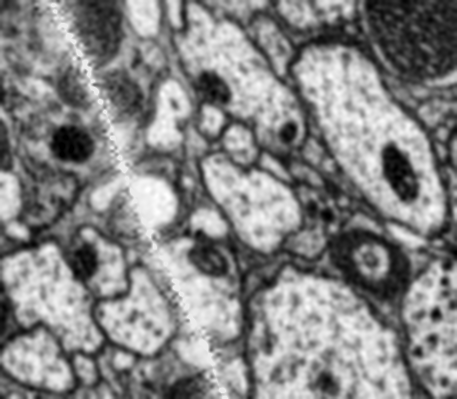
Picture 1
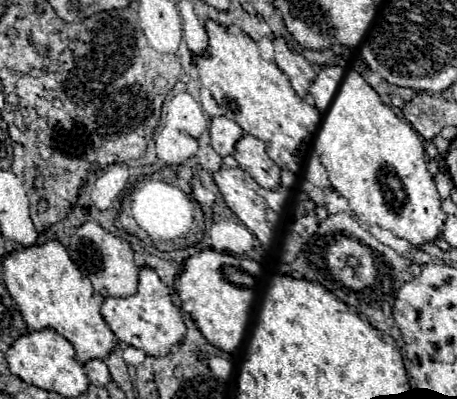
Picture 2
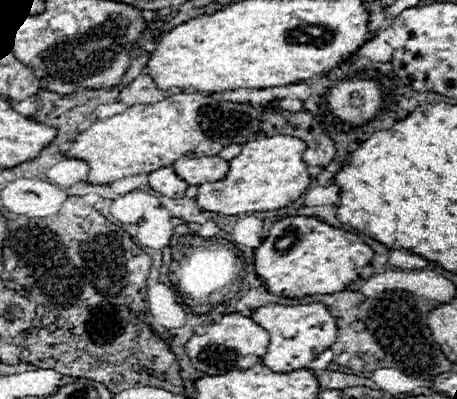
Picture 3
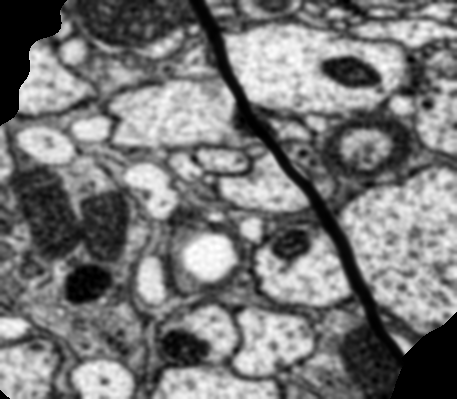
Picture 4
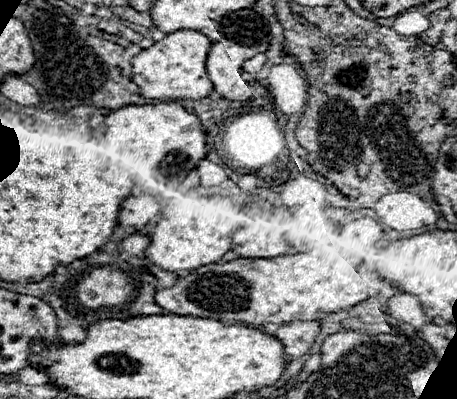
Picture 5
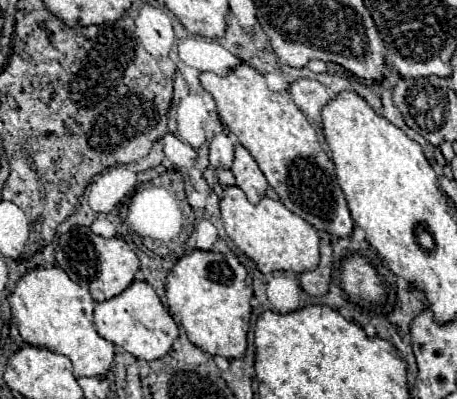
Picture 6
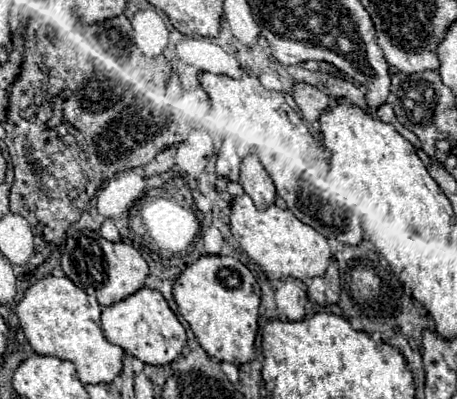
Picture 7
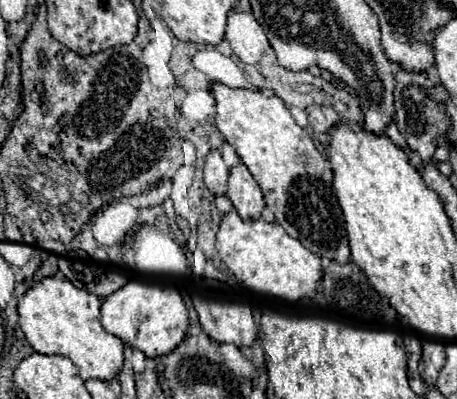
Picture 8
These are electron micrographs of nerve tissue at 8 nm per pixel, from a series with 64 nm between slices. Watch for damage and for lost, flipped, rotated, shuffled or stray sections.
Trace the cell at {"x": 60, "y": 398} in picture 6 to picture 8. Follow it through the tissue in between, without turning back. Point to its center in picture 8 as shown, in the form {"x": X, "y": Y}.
{"x": 53, "y": 383}

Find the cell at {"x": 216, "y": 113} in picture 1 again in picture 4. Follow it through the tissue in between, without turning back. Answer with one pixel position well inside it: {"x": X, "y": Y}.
{"x": 181, "y": 161}

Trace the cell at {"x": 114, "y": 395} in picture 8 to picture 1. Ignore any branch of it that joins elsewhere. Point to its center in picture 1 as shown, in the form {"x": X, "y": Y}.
{"x": 85, "y": 368}

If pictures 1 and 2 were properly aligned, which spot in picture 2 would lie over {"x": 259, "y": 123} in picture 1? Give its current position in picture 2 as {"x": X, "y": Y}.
{"x": 274, "y": 135}

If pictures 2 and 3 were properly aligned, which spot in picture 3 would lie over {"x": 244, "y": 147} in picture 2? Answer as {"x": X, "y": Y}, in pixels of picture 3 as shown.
{"x": 181, "y": 171}

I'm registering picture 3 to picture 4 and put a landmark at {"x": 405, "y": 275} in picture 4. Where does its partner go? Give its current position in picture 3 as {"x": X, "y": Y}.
{"x": 431, "y": 214}

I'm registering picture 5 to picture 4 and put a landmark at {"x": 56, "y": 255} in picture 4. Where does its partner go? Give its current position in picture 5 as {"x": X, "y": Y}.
{"x": 386, "y": 100}

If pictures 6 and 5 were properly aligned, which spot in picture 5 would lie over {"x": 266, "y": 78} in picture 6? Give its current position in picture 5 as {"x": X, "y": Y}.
{"x": 327, "y": 309}

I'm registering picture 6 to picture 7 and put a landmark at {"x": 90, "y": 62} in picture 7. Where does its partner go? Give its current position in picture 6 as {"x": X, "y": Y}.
{"x": 81, "y": 62}

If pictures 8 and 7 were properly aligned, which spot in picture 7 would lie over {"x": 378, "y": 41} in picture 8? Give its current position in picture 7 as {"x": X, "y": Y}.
{"x": 375, "y": 39}

